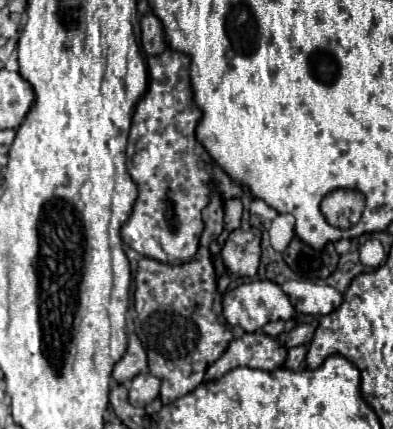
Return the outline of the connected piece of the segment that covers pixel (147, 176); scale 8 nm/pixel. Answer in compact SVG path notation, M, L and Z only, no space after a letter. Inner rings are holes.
M164 50L162 54L148 58L146 64L148 62L150 62L148 90L136 106L136 112L132 118L132 130L130 130L130 138L128 138L130 144L126 148L126 166L128 166L128 174L132 176L134 184L138 186L138 198L134 202L128 222L120 228L120 236L130 248L134 248L142 256L180 264L180 262L194 258L194 254L196 254L198 240L202 234L200 212L210 202L212 180L218 180L218 190L224 198L240 196L242 188L238 184L234 184L222 168L216 166L216 162L202 148L202 144L198 144L198 140L194 136L194 130L196 130L196 124L198 124L202 112L198 110L198 106L192 100L190 76L188 76L190 58L182 52Z

